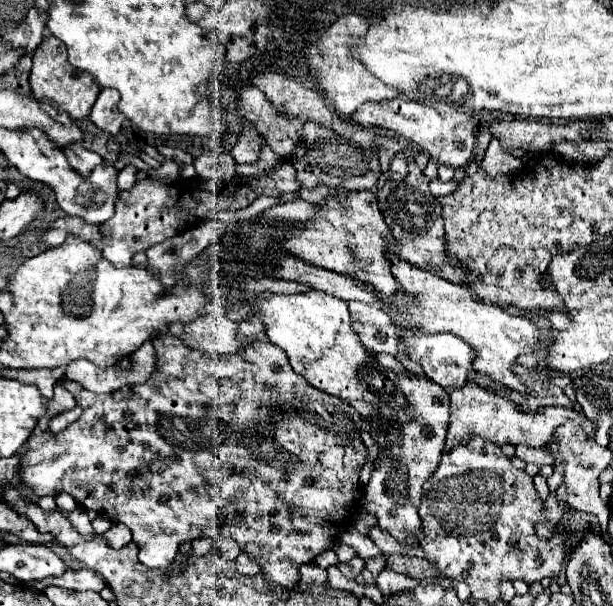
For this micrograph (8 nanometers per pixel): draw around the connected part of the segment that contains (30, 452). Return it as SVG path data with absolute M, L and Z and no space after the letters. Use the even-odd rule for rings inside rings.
M157 335L153 339L153 347L157 351L157 371L151 375L151 379L145 385L127 385L115 393L95 395L83 389L75 381L63 383L65 389L71 391L71 395L75 397L77 405L83 407L83 413L75 423L71 423L59 433L51 433L49 429L45 429L39 435L33 433L29 437L25 453L21 455L21 461L19 461L21 483L31 487L37 497L43 497L43 495L57 497L61 493L67 493L77 501L79 507L105 515L111 523L123 523L125 527L131 529L133 541L139 545L139 559L147 567L153 567L153 569L169 567L175 561L179 545L189 539L231 537L239 543L239 547L247 555L251 555L256 560L261 567L261 575L269 583L281 585L285 589L293 589L301 577L299 567L313 561L319 553L331 549L333 547L331 541L339 537L341 525L345 525L347 515L351 517L359 509L359 501L361 501L361 493L357 493L359 471L367 455L367 449L361 443L361 433L359 433L361 415L353 407L349 407L345 401L325 395L325 391L317 391L315 387L309 387L309 383L305 383L301 375L293 373L283 351L279 347L273 347L273 343L269 341L253 343L241 349L239 353L229 353L229 357L227 355L209 357L205 353L185 347L179 339L173 339L169 335Z

